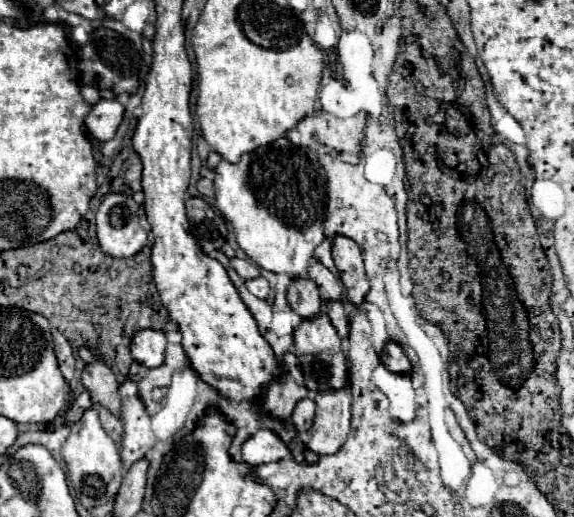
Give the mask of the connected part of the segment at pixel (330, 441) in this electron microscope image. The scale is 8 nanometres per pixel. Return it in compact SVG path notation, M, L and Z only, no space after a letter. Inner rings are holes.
M347 389L315 395L315 419L307 431L307 447L317 455L337 453L349 435L351 393Z

